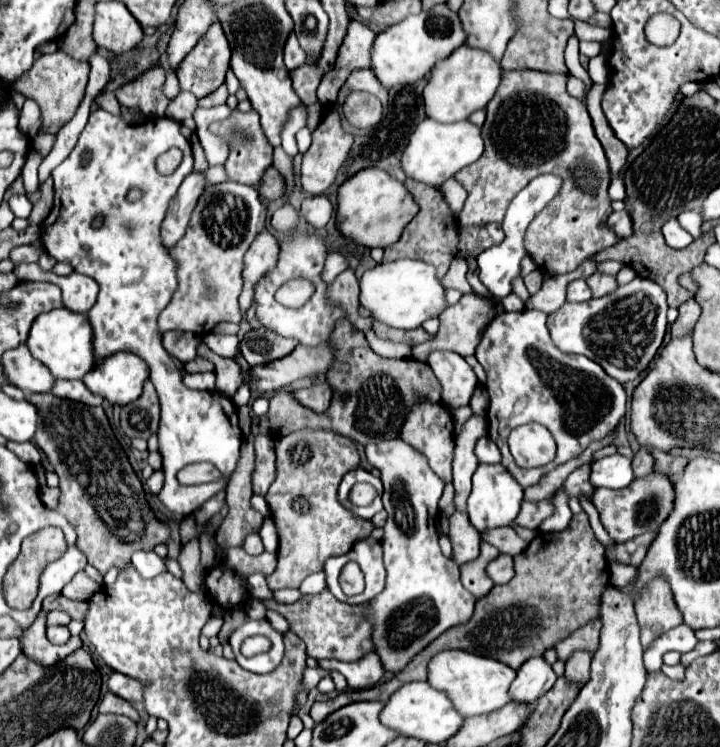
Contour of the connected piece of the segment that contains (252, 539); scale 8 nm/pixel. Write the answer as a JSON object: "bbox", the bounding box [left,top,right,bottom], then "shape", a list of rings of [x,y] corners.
{"bbox":[243,532,263,554],"shape":[[[251,532],[243,544],[243,550],[249,552],[249,554],[259,554],[263,552],[263,544],[261,544],[261,538],[257,536],[257,532]]]}

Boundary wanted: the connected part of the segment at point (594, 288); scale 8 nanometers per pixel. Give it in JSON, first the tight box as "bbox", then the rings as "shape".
{"bbox":[587,274,617,298],"shape":[[[593,274],[587,278],[587,284],[591,288],[591,294],[593,298],[601,298],[601,296],[607,296],[611,290],[617,288],[617,280],[613,276],[605,276],[605,274]]]}

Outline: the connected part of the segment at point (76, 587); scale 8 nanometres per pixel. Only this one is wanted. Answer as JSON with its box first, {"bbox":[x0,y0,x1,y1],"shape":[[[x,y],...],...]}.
{"bbox":[63,572,101,602],"shape":[[[77,572],[73,576],[73,580],[63,588],[63,596],[67,596],[71,600],[87,602],[101,587],[99,582],[91,580],[85,572]]]}

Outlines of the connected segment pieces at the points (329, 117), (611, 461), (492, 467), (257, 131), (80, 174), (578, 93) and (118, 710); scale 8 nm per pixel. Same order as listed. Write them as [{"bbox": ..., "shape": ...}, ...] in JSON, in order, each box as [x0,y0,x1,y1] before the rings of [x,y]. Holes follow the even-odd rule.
[{"bbox":[301,106,353,196],"shape":[[[333,106],[325,114],[325,118],[321,120],[321,124],[315,128],[313,142],[311,142],[309,150],[303,154],[303,168],[301,168],[303,190],[309,192],[309,194],[313,194],[313,196],[323,194],[331,186],[331,182],[335,180],[335,174],[341,168],[341,164],[345,162],[345,158],[349,156],[351,144],[353,144],[353,136],[347,134],[347,132],[343,132],[343,128],[339,124],[339,112]]]},{"bbox":[591,454,635,488],"shape":[[[621,454],[605,456],[591,464],[591,484],[595,488],[599,488],[599,486],[625,488],[627,484],[633,482],[633,478],[635,476],[633,476],[631,460]]]},{"bbox":[467,464,523,530],"shape":[[[479,464],[479,468],[473,474],[473,488],[471,496],[467,500],[467,514],[469,522],[479,530],[489,530],[489,528],[499,528],[499,526],[509,526],[515,516],[519,514],[523,500],[523,488],[517,484],[517,480],[507,472],[503,464]]]},{"bbox":[225,110,273,186],"shape":[[[255,110],[251,112],[239,112],[239,124],[251,132],[251,142],[241,146],[241,152],[231,152],[229,160],[225,162],[225,172],[229,180],[255,186],[265,172],[267,166],[271,166],[273,148],[267,144],[267,138],[263,136],[259,114]]]},{"bbox":[43,108,241,518],"shape":[[[97,108],[91,112],[89,122],[85,130],[79,136],[77,146],[69,154],[65,162],[61,162],[53,170],[55,180],[55,204],[43,222],[45,226],[45,238],[43,246],[47,254],[51,254],[57,262],[71,264],[75,272],[87,274],[99,282],[99,298],[97,304],[87,312],[87,320],[93,324],[95,332],[95,358],[107,358],[115,352],[129,352],[145,360],[149,366],[149,378],[159,394],[161,400],[161,424],[159,424],[159,452],[163,456],[163,470],[165,470],[165,484],[159,492],[161,504],[167,508],[171,518],[185,518],[197,508],[201,508],[211,496],[215,496],[219,490],[223,490],[223,480],[199,484],[199,486],[181,486],[177,482],[177,472],[193,462],[211,462],[219,468],[223,474],[231,474],[239,460],[239,448],[241,448],[241,430],[237,424],[237,408],[235,404],[219,394],[217,390],[191,390],[187,388],[181,378],[183,372],[179,366],[171,360],[171,356],[165,352],[161,344],[161,334],[157,330],[157,316],[165,308],[167,300],[171,300],[171,294],[177,290],[177,278],[175,278],[175,260],[169,256],[169,252],[161,244],[159,228],[165,218],[169,200],[175,196],[179,184],[187,174],[193,172],[193,154],[191,144],[183,134],[179,132],[179,122],[171,118],[149,118],[143,124],[129,126],[123,122],[121,116],[111,116],[109,112]],[[171,146],[177,146],[183,152],[183,162],[177,166],[177,170],[169,176],[163,176],[155,168],[155,160],[167,152]],[[129,188],[141,188],[145,190],[143,198],[137,202],[127,202],[125,196]],[[95,214],[103,216],[101,228],[93,228]]]},{"bbox":[567,76,585,98],"shape":[[[569,76],[569,82],[567,82],[567,92],[569,92],[571,96],[575,96],[575,98],[581,98],[581,96],[585,94],[585,84],[583,84],[579,78]]]},{"bbox":[99,692,139,722],"shape":[[[113,692],[105,694],[105,698],[99,704],[99,712],[105,712],[105,714],[123,714],[123,716],[129,716],[131,720],[139,722],[139,712],[131,706],[131,702],[115,696]]]}]

